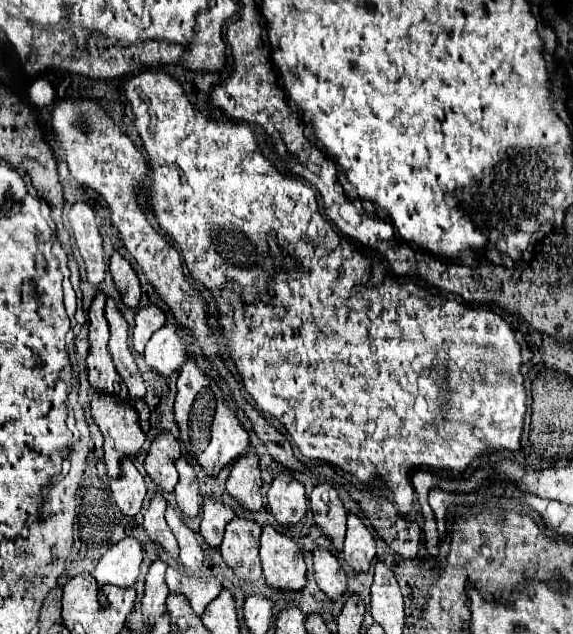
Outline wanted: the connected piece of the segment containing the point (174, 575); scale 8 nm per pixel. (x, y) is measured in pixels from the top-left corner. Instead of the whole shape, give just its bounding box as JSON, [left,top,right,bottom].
[165,567,221,615]

